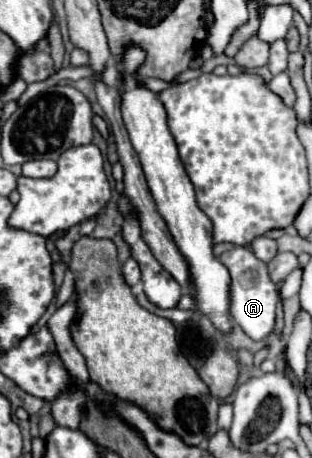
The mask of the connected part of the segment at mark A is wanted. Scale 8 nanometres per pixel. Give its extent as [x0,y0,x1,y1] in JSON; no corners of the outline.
[218,248,278,340]

